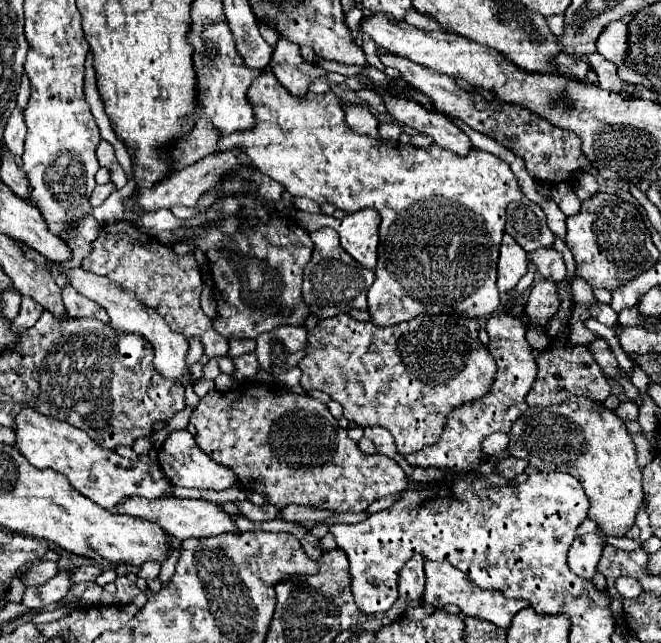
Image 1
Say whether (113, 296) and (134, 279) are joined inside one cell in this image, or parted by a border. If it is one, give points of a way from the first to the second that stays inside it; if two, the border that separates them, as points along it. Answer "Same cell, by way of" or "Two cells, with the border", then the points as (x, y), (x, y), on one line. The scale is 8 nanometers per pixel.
Two cells, with the border (96, 275), (107, 278), (110, 282), (117, 283), (118, 286), (125, 288), (127, 291), (133, 291), (137, 299), (140, 299), (147, 305)

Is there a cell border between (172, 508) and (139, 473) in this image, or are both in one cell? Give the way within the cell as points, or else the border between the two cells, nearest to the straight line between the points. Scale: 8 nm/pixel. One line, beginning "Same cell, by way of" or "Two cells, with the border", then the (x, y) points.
Two cells, with the border (113, 511), (114, 508), (125, 503), (127, 499), (136, 496), (147, 499), (166, 499), (173, 496)

